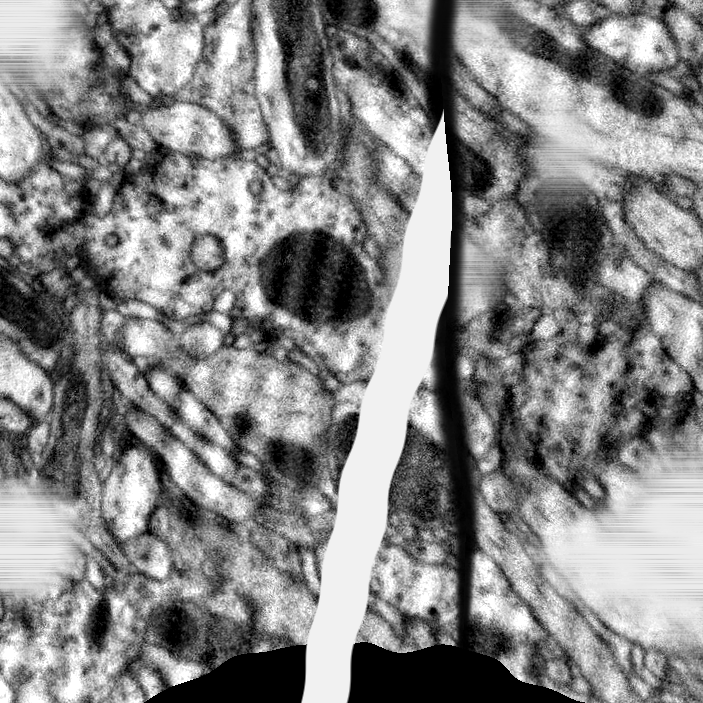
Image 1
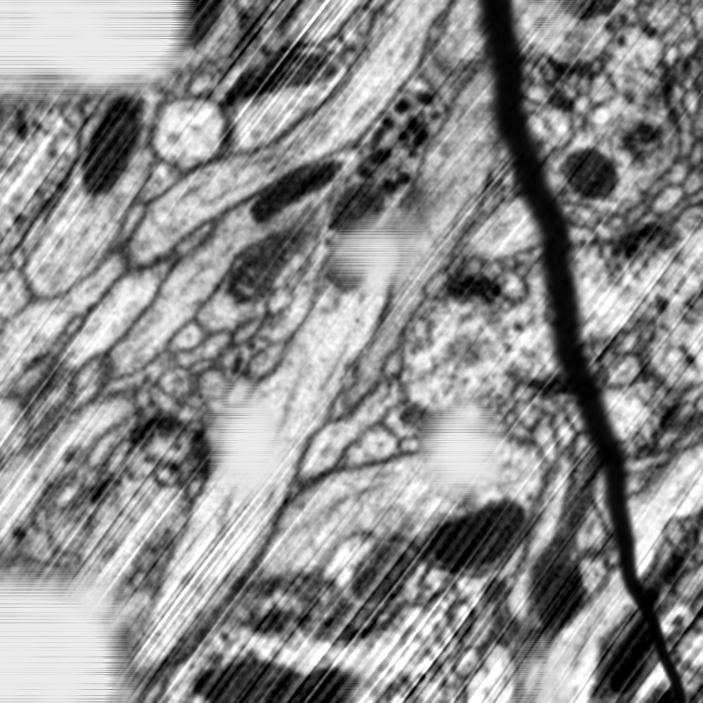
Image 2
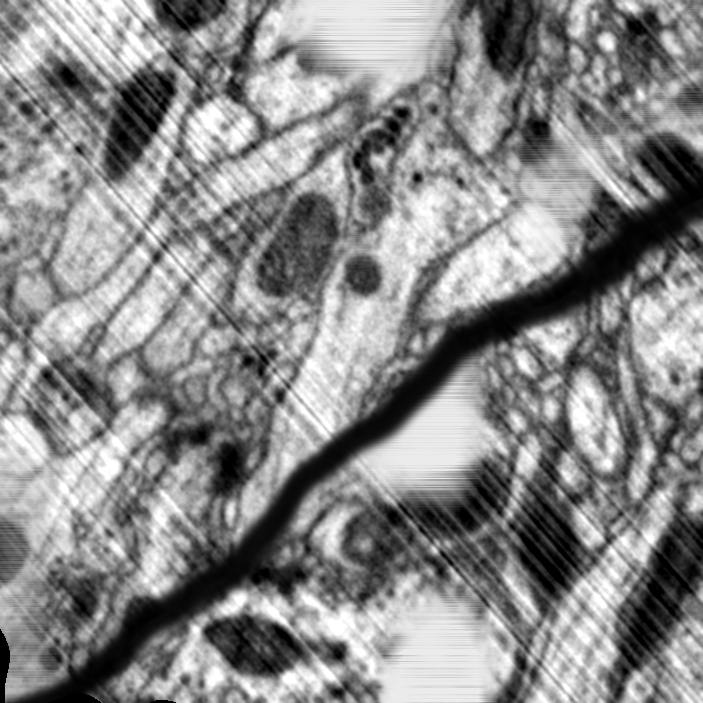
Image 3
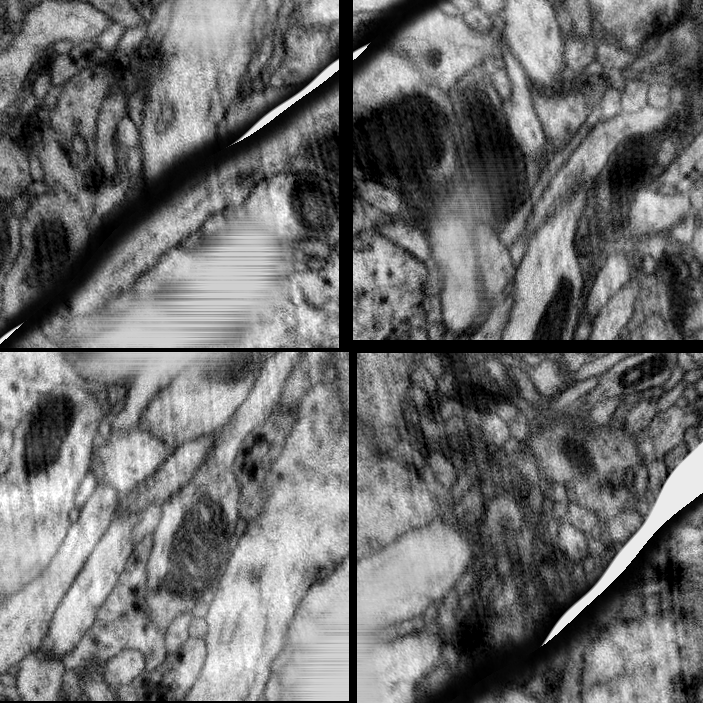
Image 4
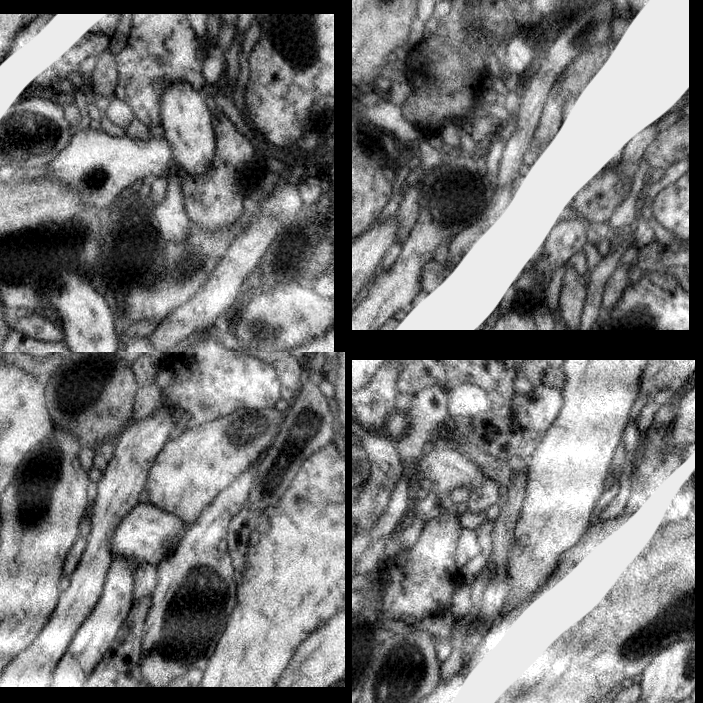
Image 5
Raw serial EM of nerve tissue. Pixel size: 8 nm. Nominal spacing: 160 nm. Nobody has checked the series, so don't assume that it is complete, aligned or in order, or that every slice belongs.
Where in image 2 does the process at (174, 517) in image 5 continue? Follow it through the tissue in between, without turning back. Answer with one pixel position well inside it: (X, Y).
(189, 132)

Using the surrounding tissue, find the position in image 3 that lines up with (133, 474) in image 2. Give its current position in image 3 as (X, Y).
(168, 489)

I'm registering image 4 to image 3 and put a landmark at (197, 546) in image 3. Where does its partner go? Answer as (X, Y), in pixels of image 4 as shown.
(99, 166)

